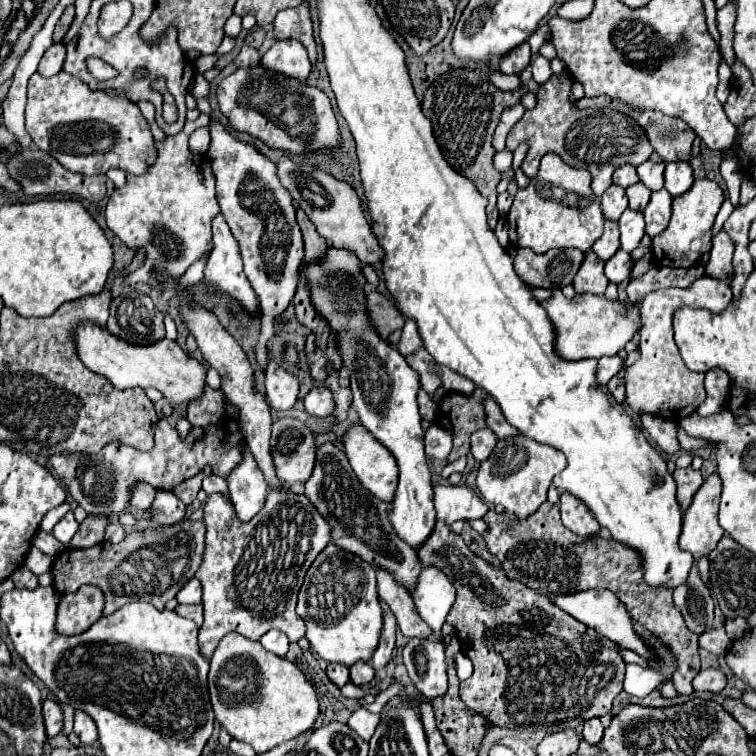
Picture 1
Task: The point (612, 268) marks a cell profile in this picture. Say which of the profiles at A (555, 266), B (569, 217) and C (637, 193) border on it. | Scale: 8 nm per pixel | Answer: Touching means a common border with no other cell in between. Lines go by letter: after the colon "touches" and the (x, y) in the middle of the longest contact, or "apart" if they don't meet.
A: apart
B: apart
C: apart

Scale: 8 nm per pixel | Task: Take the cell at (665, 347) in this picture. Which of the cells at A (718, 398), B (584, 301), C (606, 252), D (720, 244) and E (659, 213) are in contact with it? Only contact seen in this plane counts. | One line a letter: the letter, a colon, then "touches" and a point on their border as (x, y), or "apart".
A: touches (705, 392)
B: touches (640, 317)
C: apart
D: touches (718, 278)
E: apart

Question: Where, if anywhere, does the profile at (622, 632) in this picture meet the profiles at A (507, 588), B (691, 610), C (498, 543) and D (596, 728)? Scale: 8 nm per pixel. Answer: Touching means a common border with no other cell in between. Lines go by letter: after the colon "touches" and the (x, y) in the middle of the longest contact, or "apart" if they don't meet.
A: touches (584, 623)
B: apart
C: touches (600, 589)
D: apart

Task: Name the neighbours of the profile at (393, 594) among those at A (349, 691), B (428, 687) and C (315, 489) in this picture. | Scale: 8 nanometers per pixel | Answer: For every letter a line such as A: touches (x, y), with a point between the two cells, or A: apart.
A: apart
B: touches (421, 639)
C: touches (394, 579)

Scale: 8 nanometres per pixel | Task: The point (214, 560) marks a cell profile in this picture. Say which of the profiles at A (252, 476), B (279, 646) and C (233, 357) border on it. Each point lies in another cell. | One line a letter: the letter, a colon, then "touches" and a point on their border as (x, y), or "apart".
A: touches (254, 516)
B: touches (276, 629)
C: touches (276, 490)

